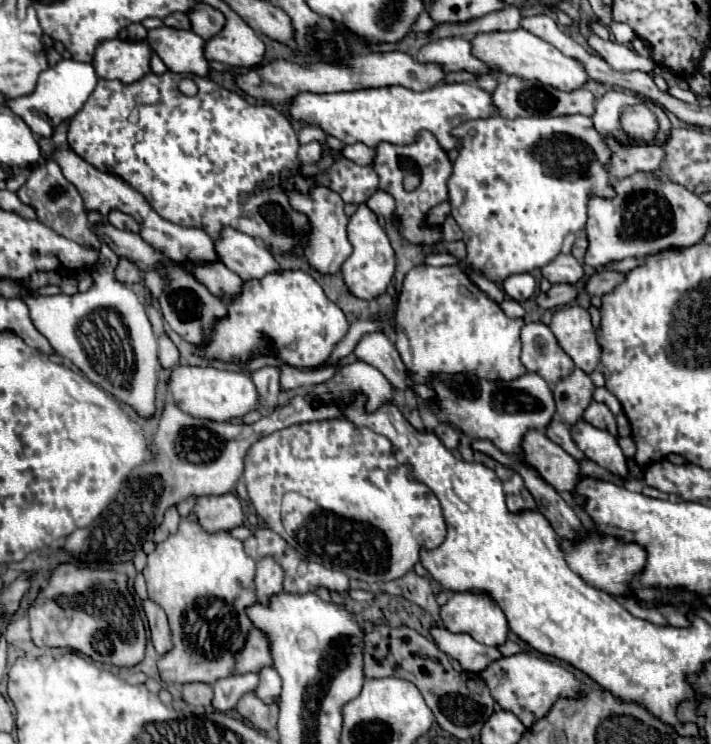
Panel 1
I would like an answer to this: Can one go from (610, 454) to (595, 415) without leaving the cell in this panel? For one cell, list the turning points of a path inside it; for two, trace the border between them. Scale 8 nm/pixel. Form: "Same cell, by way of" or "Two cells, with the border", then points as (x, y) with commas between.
Two cells, with the border (583, 418), (586, 421), (588, 421), (590, 425), (593, 425), (598, 429), (608, 431), (610, 435), (613, 435), (615, 438), (617, 438)

